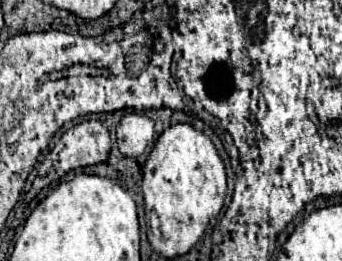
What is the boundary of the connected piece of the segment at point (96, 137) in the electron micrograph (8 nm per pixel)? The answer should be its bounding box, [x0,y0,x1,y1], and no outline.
[27,120,111,202]

